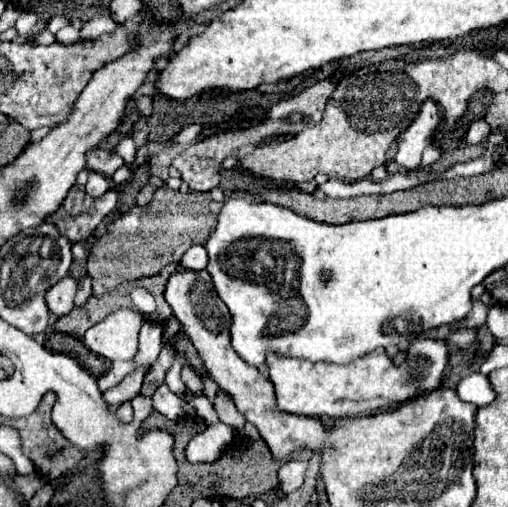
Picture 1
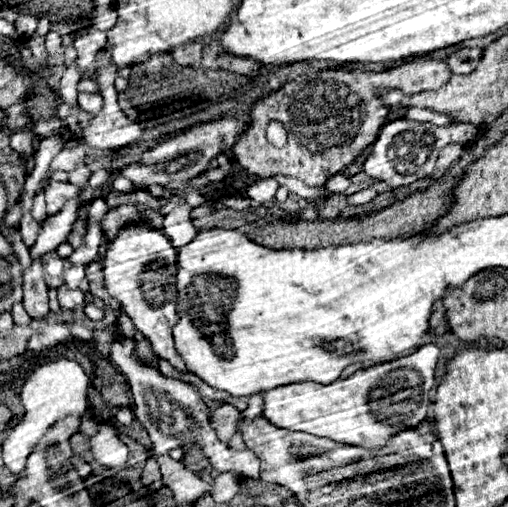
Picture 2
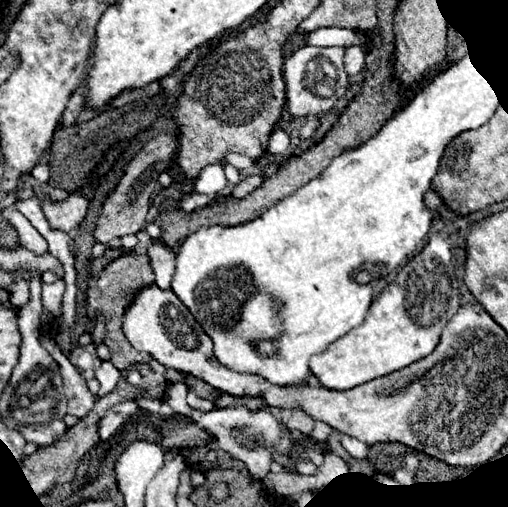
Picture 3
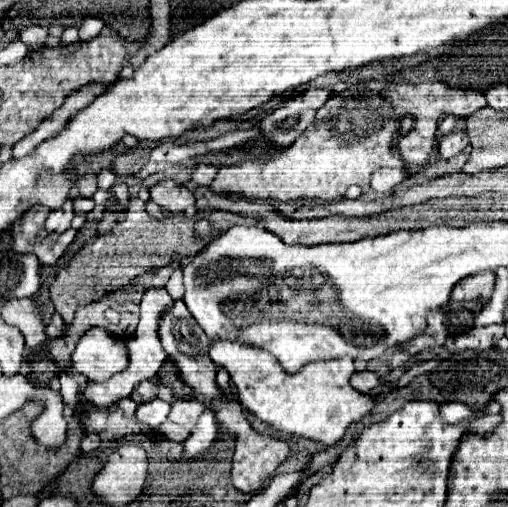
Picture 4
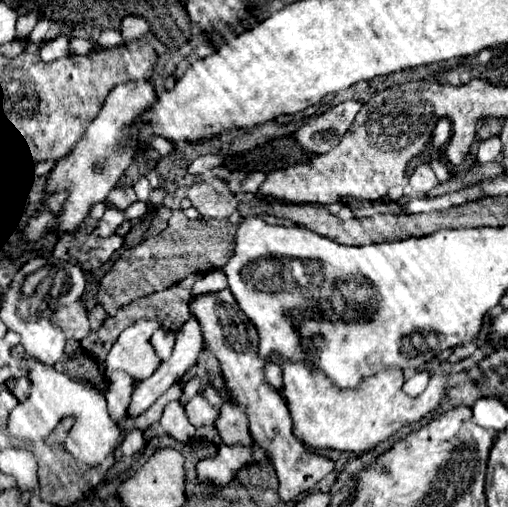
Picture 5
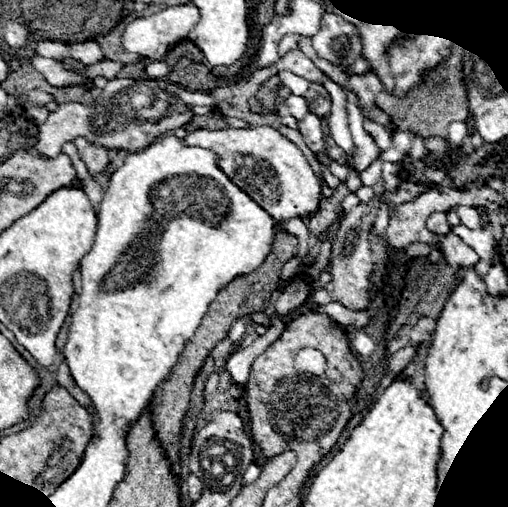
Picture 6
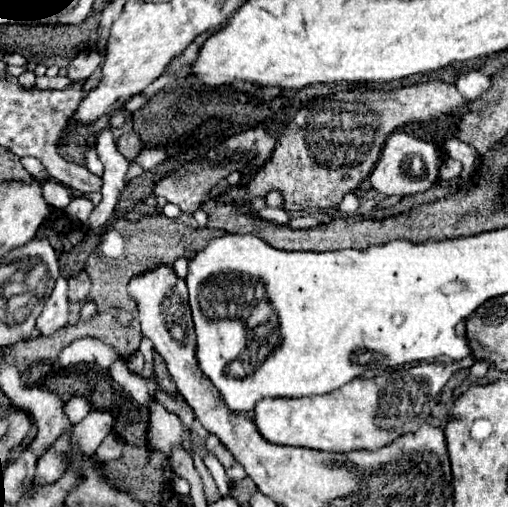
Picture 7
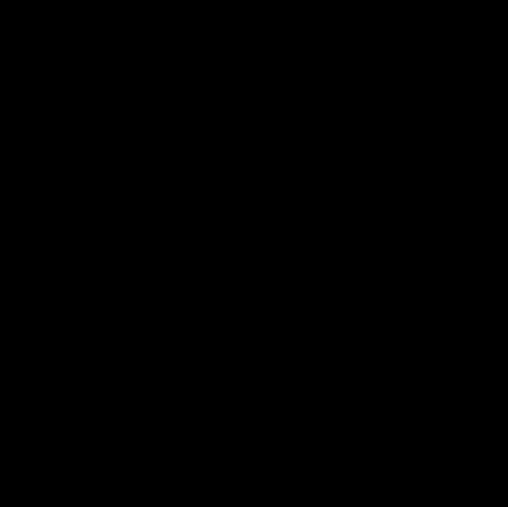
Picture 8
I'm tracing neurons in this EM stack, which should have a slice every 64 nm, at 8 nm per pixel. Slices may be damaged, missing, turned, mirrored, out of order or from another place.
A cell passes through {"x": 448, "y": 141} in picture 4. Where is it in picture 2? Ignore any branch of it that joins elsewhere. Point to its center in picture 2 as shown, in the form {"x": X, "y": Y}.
{"x": 449, "y": 154}

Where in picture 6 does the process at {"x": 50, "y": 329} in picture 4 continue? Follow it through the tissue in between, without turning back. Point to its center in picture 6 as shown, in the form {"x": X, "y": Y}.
{"x": 317, "y": 98}

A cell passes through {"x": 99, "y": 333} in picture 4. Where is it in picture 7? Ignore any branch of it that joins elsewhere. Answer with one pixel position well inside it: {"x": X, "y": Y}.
{"x": 89, "y": 351}

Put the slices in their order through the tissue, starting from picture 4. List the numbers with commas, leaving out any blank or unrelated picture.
4, 5, 1, 7, 3, 2, 6

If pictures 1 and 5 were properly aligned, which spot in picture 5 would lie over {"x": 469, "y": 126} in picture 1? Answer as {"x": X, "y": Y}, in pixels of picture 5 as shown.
{"x": 480, "y": 148}

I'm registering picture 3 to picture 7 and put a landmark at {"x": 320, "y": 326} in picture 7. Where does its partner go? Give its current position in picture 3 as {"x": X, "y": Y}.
{"x": 321, "y": 267}

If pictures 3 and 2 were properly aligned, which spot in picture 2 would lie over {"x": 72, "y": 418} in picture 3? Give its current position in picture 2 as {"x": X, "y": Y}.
{"x": 20, "y": 314}

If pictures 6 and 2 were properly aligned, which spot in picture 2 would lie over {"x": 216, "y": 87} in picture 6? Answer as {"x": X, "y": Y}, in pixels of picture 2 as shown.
{"x": 106, "y": 358}

